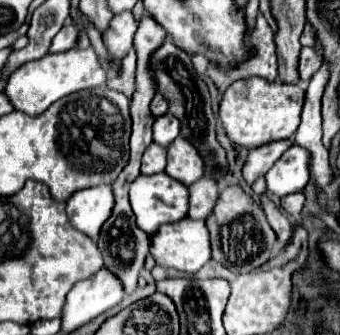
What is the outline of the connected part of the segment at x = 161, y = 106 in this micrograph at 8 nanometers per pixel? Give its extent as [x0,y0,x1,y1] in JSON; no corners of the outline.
[150,93,168,117]

